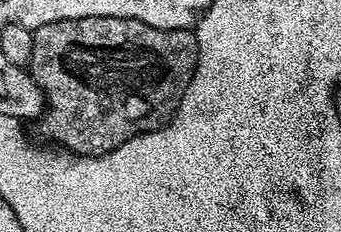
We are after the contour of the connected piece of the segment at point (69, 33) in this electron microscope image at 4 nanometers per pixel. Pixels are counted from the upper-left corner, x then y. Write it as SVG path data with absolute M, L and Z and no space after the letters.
M102 16L62 20L38 25L34 34L29 71L43 91L45 111L41 125L49 139L77 156L100 156L134 136L163 127L179 109L199 61L199 43L194 31L154 28L129 18Z

